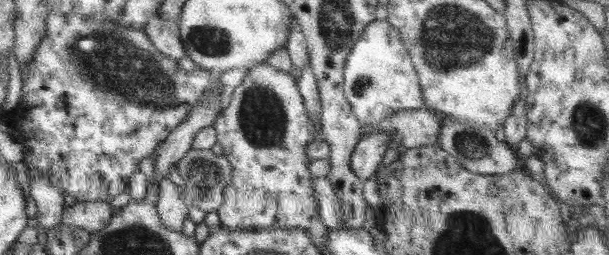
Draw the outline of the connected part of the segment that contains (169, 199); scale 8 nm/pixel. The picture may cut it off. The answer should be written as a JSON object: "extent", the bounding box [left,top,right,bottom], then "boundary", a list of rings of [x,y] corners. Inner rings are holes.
{"extent":[157,178,190,231],"boundary":[[[163,178],[158,190],[157,210],[162,223],[174,231],[181,231],[187,220],[190,205],[181,198],[181,192],[175,183]]]}

